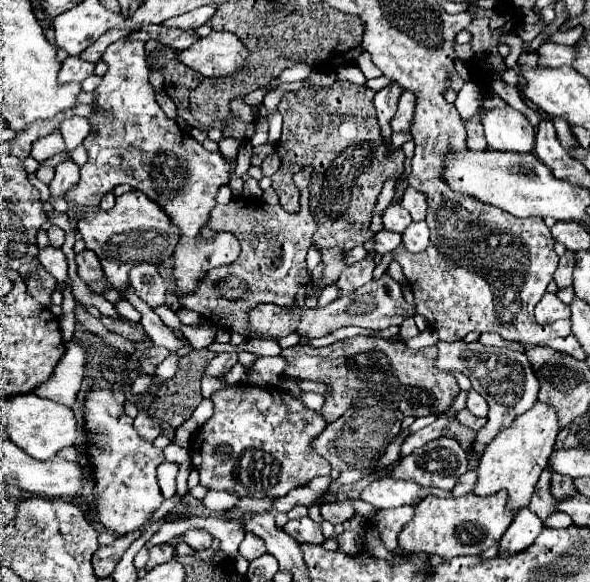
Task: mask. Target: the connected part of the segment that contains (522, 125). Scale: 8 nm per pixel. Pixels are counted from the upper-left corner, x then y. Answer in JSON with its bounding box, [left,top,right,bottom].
[485,108,535,152]

